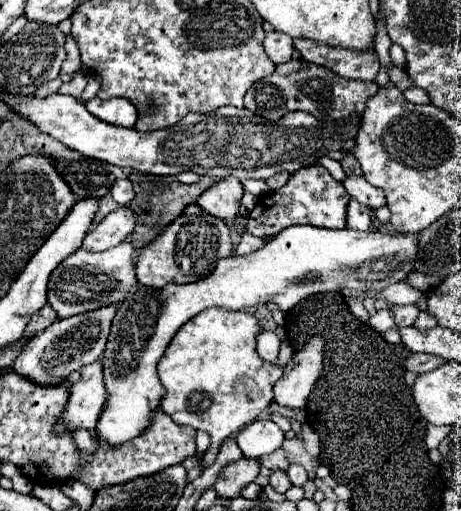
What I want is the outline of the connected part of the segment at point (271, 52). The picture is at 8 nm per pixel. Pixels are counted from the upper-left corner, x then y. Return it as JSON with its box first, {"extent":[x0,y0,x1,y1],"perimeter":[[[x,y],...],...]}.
{"extent":[264,32,294,64],"perimeter":[[[270,32],[266,34],[266,40],[264,40],[264,50],[266,54],[270,56],[270,60],[274,64],[284,64],[292,58],[292,52],[294,52],[294,46],[292,46],[292,38],[286,36],[284,32]]]}

